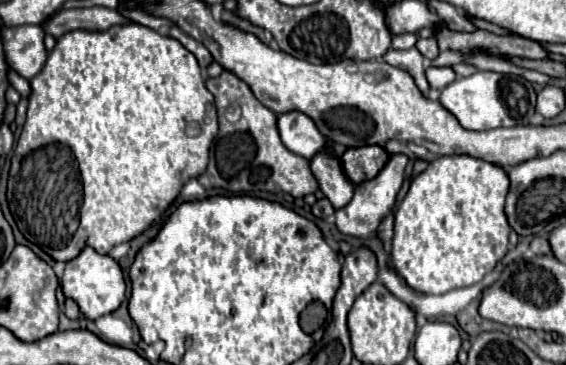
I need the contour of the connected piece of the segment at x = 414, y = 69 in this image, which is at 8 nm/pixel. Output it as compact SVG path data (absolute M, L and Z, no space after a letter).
M390 48L386 54L384 54L384 60L390 64L390 66L396 66L396 68L402 68L406 70L416 86L422 90L422 94L428 94L428 80L424 76L424 70L426 70L426 60L424 56L418 52L418 48L410 48L410 50L394 50Z

